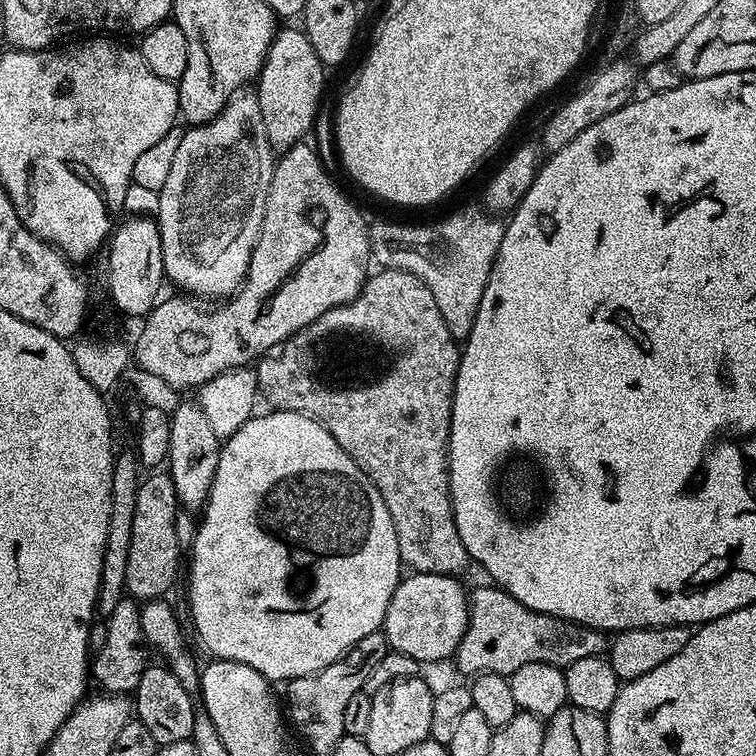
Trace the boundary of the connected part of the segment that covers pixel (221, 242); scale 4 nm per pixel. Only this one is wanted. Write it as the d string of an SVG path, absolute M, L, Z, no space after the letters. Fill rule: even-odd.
M241 90L228 101L228 105L221 110L213 120L207 120L205 124L198 124L189 127L184 133L182 142L175 151L174 162L171 163L170 174L167 175L166 184L162 186L158 193L160 201L156 204L156 213L154 219L156 225L160 228L160 237L162 238L162 262L164 263L164 274L169 281L177 284L179 291L184 294L193 292L196 296L220 296L219 298L228 298L240 289L244 279L248 277L248 267L250 258L254 254L254 246L260 237L262 230L262 218L266 214L266 198L270 190L272 181L272 169L274 167L274 150L268 141L266 126L262 122L262 110L258 106L258 98L255 91Z

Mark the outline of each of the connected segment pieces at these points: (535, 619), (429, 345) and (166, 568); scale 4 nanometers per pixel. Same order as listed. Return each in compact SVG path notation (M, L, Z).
M487 587L471 589L468 598L466 634L454 657L455 665L465 677L475 678L482 674L509 677L518 666L526 666L526 662L546 662L566 669L578 662L578 658L599 656L605 651L605 633L596 628L535 612L519 604L504 589Z
M386 268L369 275L364 281L364 287L349 304L338 306L334 310L326 310L312 324L294 333L285 340L282 347L275 353L259 357L255 365L257 393L268 403L269 409L277 412L301 412L318 422L350 454L353 462L371 478L372 485L382 494L382 502L386 502L386 510L394 522L394 534L398 534L400 559L409 564L412 572L429 572L450 576L460 574L464 567L470 564L466 546L462 546L462 538L458 538L458 526L452 517L452 495L448 489L448 435L452 421L452 391L456 385L456 375L460 365L461 345L446 330L446 320L442 318L442 310L438 310L438 302L434 302L434 294L421 282L417 276L403 272L397 268Z
M156 470L145 475L140 481L138 498L134 498L134 526L130 538L130 550L126 562L126 592L137 602L147 602L167 597L167 592L176 584L176 575L181 575L182 549L178 534L175 533L175 520L178 501L174 482L167 471Z

